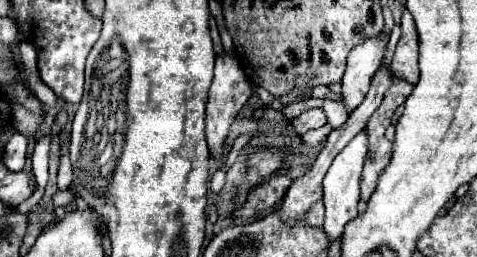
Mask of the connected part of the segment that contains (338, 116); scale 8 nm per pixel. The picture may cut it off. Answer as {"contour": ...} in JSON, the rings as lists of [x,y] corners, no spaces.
{"contour":[[[324,99],[324,111],[326,111],[330,125],[336,125],[336,123],[344,125],[346,119],[350,117],[350,111],[346,111],[342,107],[342,103],[336,103],[336,101],[330,101],[330,99]]]}

